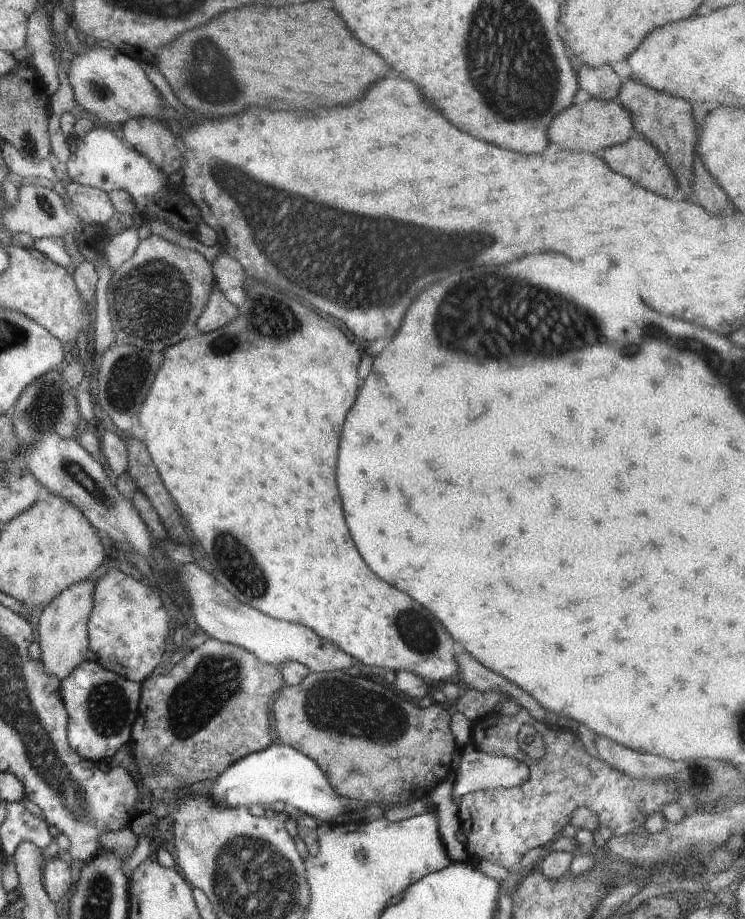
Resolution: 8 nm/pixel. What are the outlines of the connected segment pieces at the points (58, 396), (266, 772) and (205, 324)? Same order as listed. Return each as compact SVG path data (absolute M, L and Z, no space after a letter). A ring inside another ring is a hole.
M60 370L50 371L33 380L32 384L24 389L14 408L16 412L12 422L14 422L17 441L26 451L33 447L35 438L44 431L54 431L62 437L70 438L79 435L77 426L82 418L78 413L74 391L69 388Z
M285 744L271 745L266 750L249 754L228 767L213 786L207 788L208 796L221 807L237 807L261 804L263 807L280 800L292 804L320 822L342 824L340 818L348 814L346 798L341 800L339 793L328 782L320 767L306 755Z
M211 291L202 314L198 317L197 328L209 333L226 326L237 317L237 308L230 303L221 291Z

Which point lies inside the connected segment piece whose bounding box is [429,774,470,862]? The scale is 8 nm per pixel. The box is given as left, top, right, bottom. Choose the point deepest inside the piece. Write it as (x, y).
(443, 804)

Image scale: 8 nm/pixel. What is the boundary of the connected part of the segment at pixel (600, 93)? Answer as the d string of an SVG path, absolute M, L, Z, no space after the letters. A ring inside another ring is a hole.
M576 65L579 88L601 101L616 100L623 81L614 73L610 65L593 69L586 65Z

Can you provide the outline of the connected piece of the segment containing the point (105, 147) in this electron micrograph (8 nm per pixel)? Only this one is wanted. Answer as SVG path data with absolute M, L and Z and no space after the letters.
M91 126L83 137L68 136L70 154L66 172L75 183L94 187L104 192L127 192L136 206L136 212L150 216L162 196L168 196L170 180L143 154L120 140L112 131L104 127Z

